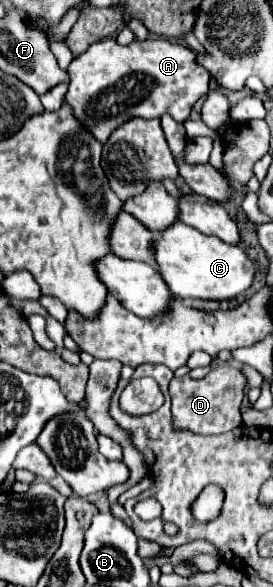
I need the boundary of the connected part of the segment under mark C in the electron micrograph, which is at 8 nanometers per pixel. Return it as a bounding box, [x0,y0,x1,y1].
[152,223,254,299]

